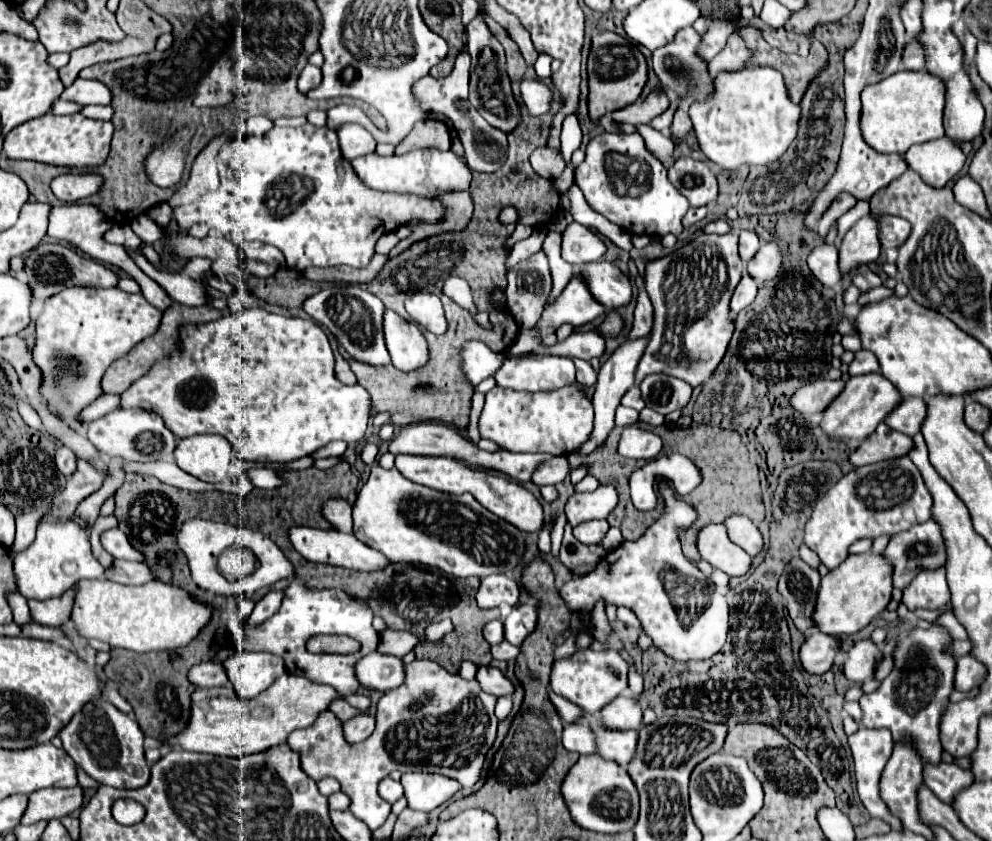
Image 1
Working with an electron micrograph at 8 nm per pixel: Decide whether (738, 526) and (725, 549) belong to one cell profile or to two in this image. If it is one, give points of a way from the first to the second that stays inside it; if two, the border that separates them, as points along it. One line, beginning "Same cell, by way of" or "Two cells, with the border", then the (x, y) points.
Two cells, with the border (723, 523), (728, 530), (729, 538), (753, 557)

